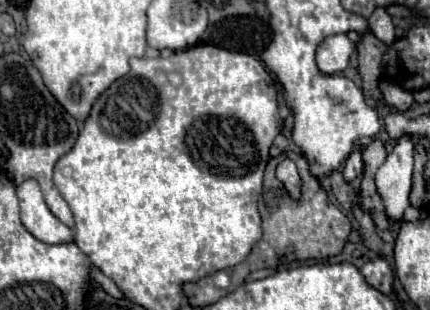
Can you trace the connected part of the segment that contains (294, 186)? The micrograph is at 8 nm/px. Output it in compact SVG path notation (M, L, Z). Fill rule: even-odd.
M288 158L284 159L276 168L276 177L290 194L290 198L298 200L298 196L302 194L303 184L296 164Z

